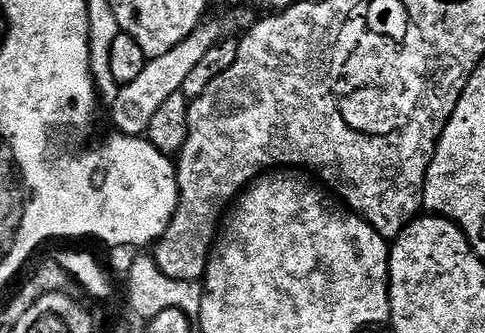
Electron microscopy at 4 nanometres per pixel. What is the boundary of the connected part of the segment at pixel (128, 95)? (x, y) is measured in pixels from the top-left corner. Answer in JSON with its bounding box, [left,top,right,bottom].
[110,18,236,138]

